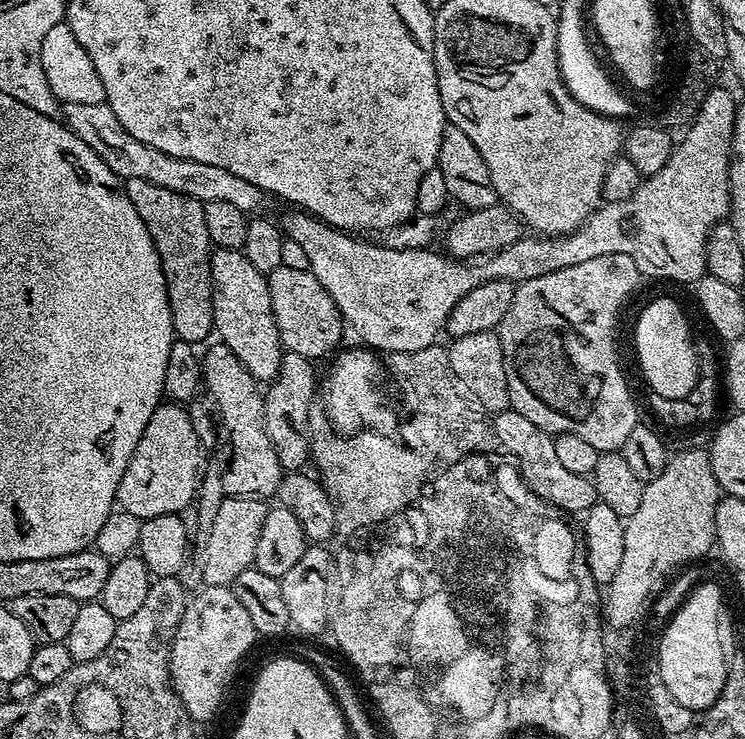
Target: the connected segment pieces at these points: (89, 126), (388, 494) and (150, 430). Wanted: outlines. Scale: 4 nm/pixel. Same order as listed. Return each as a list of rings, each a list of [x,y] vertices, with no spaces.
[[[86,102],[64,104],[62,120],[68,125],[68,129],[82,138],[92,150],[99,154],[99,157],[123,181],[130,178],[143,178],[146,181],[152,181],[154,185],[174,190],[175,193],[184,193],[200,203],[206,201],[233,203],[238,210],[249,214],[257,213],[254,211],[260,209],[266,200],[266,194],[260,187],[254,186],[246,179],[239,177],[238,174],[231,173],[230,170],[223,169],[222,166],[194,162],[192,159],[174,158],[172,155],[146,146],[145,143],[140,142],[125,130],[122,122],[118,122],[114,110],[110,110],[107,102],[102,104],[87,104]]]
[[[435,343],[428,348],[412,352],[412,362],[416,372],[422,374],[422,380],[426,384],[426,396],[424,404],[417,405],[412,410],[408,443],[398,445],[393,439],[373,438],[367,431],[349,436],[333,434],[310,442],[311,461],[318,466],[321,481],[336,505],[335,528],[339,539],[351,539],[357,530],[368,528],[405,511],[419,499],[424,490],[422,488],[428,482],[433,483],[464,457],[491,453],[491,448],[496,444],[496,431],[492,429],[490,414],[482,406],[482,402],[478,402],[478,397],[466,387],[466,382],[462,382],[462,378],[454,374],[447,347]]]
[[[161,402],[150,414],[150,422],[146,422],[146,430],[142,430],[142,438],[138,438],[138,446],[134,446],[134,454],[130,454],[130,462],[126,466],[126,474],[122,474],[122,482],[116,491],[116,504],[124,512],[129,512],[136,522],[150,518],[158,518],[162,514],[183,513],[185,506],[191,502],[196,493],[197,483],[202,475],[202,449],[198,434],[194,434],[194,422],[190,422],[187,407],[175,402]]]

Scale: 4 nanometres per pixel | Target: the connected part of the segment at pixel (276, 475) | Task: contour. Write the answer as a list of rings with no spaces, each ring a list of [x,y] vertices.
[[[219,342],[212,343],[202,352],[202,384],[207,395],[220,404],[222,422],[226,422],[232,447],[232,457],[228,459],[228,465],[222,474],[224,495],[228,498],[275,497],[282,469],[278,454],[274,454],[274,442],[270,442],[270,434],[266,434],[261,385],[252,377],[250,370],[246,370],[246,366],[238,362],[238,354],[234,354],[234,350]]]

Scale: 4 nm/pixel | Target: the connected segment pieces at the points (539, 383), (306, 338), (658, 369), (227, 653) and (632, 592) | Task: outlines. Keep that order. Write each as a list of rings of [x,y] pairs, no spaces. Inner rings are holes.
[[[602,254],[602,258],[590,258],[590,262],[578,262],[578,266],[566,266],[566,270],[554,270],[550,274],[521,280],[516,284],[514,302],[510,304],[510,310],[506,310],[506,318],[502,318],[498,329],[502,354],[506,362],[506,382],[510,390],[508,403],[511,411],[523,414],[544,432],[578,434],[578,438],[590,442],[590,446],[594,446],[594,450],[599,452],[619,452],[623,449],[626,438],[630,438],[630,430],[634,430],[634,426],[638,423],[638,416],[636,416],[636,400],[628,389],[628,380],[620,369],[620,356],[616,353],[616,323],[620,320],[620,311],[623,310],[628,295],[635,290],[639,280],[642,280],[642,273],[636,267],[634,258],[626,254]]]
[[[280,264],[278,270],[267,273],[270,290],[270,306],[274,310],[274,322],[280,331],[280,343],[294,354],[302,354],[302,358],[319,362],[323,356],[331,357],[341,347],[340,339],[346,333],[343,316],[330,294],[314,278],[307,268],[295,268]]]
[[[660,296],[641,310],[636,320],[636,356],[640,359],[640,372],[655,395],[689,399],[698,377],[697,345],[688,329],[688,316],[678,301]]]
[[[210,584],[201,589],[197,596],[195,593],[189,599],[176,631],[170,637],[172,648],[167,649],[168,669],[172,672],[172,689],[178,694],[182,706],[188,711],[193,722],[215,718],[216,711],[228,692],[228,683],[231,682],[236,667],[243,662],[244,655],[255,646],[256,640],[258,641],[254,622],[250,622],[250,613],[246,611],[246,606],[242,606],[242,602],[238,602],[231,587]]]
[[[688,448],[669,459],[664,472],[658,478],[647,481],[642,494],[642,506],[634,510],[632,516],[627,517],[624,525],[624,549],[622,550],[622,563],[618,566],[618,574],[612,579],[612,597],[609,605],[602,606],[605,617],[611,618],[616,625],[628,624],[633,621],[639,625],[637,617],[641,613],[646,616],[649,612],[644,609],[644,600],[649,594],[657,595],[658,586],[671,574],[675,568],[688,564],[691,560],[700,560],[708,551],[713,551],[716,542],[714,530],[714,510],[718,510],[718,502],[722,489],[718,478],[714,478],[714,466],[709,449]]]

